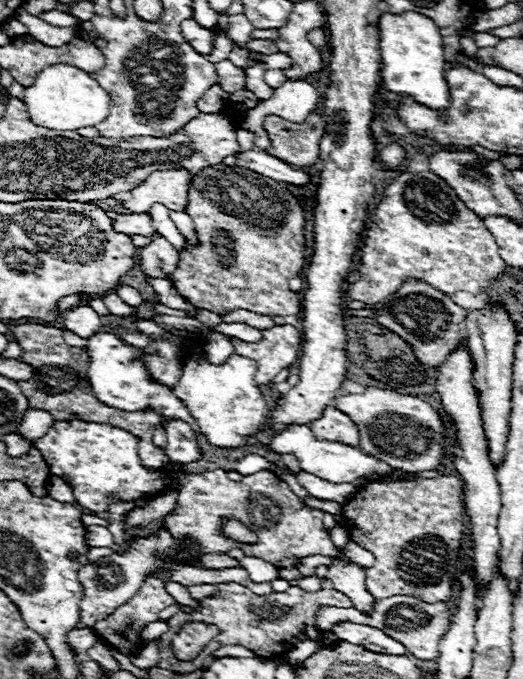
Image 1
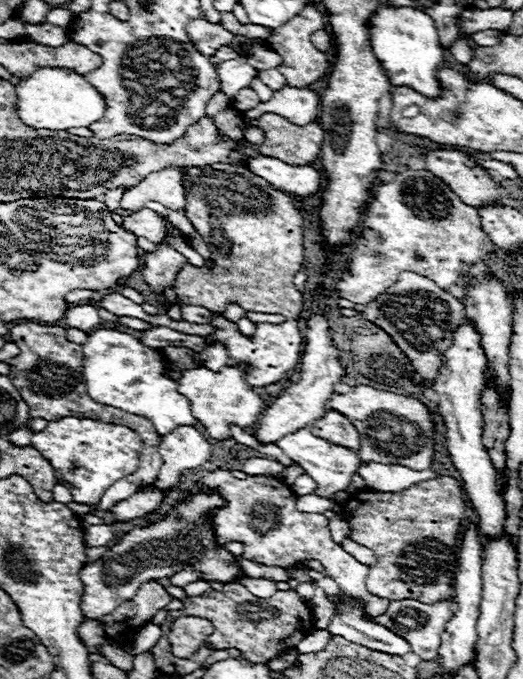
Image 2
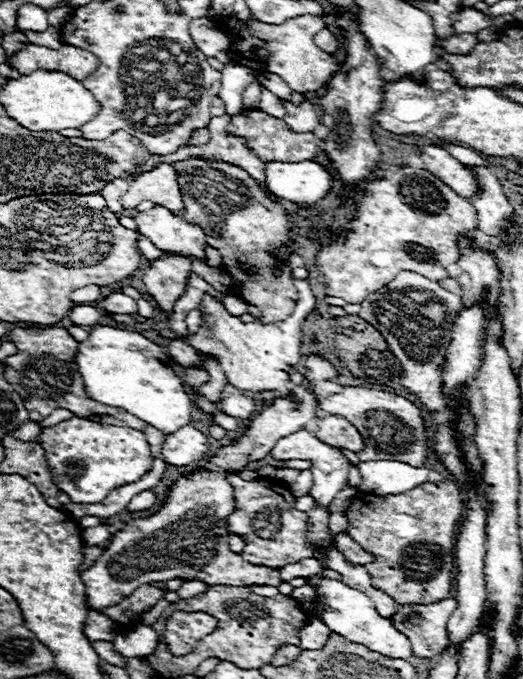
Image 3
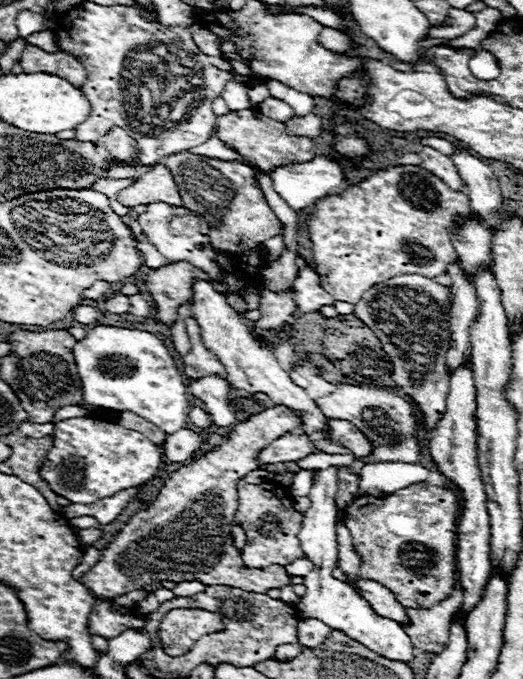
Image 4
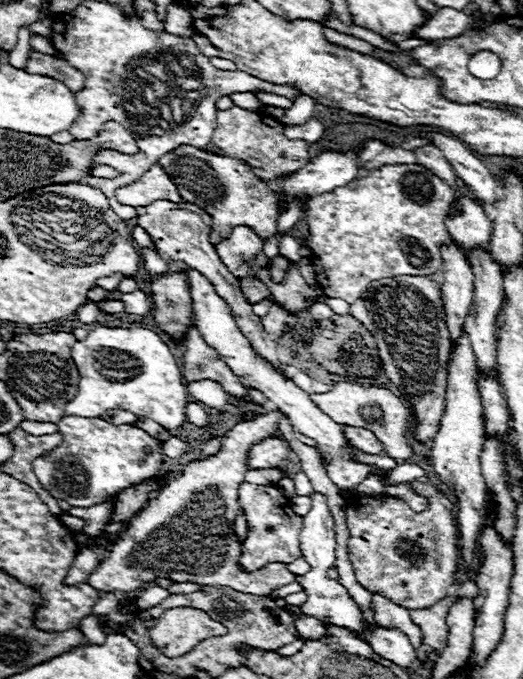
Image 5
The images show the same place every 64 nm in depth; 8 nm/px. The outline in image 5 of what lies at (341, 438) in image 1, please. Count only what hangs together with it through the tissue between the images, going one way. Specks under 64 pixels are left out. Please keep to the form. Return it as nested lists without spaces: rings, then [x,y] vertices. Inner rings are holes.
[[[342,426],[344,428],[344,432],[346,432],[346,436],[350,438],[350,442],[358,448],[358,450],[362,450],[362,452],[366,452],[366,454],[384,454],[384,444],[382,442],[378,442],[378,438],[370,432],[370,430],[364,430],[364,428],[352,428],[352,426]]]

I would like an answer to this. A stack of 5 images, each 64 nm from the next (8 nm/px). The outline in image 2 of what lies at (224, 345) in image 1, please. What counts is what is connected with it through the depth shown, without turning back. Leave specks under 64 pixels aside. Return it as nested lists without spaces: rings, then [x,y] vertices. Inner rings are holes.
[[[214,344],[210,348],[204,348],[200,352],[200,358],[202,358],[202,366],[210,368],[212,372],[220,372],[222,366],[226,366],[226,360],[228,360],[226,350],[224,350],[222,344]]]

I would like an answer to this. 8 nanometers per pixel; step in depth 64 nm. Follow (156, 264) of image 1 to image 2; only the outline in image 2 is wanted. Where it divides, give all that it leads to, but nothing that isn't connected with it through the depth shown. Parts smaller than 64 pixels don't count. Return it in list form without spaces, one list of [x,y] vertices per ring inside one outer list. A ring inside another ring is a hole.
[[[160,244],[158,248],[160,248],[158,252],[144,256],[146,262],[144,262],[142,276],[144,276],[144,282],[158,296],[158,300],[168,308],[168,304],[162,296],[162,290],[164,288],[174,288],[176,276],[182,270],[182,264],[186,264],[186,258],[168,244]]]

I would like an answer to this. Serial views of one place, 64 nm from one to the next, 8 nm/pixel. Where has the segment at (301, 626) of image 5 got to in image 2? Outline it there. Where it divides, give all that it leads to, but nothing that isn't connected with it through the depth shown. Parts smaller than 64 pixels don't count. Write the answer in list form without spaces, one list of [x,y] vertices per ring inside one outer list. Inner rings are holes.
[[[312,628],[310,634],[308,634],[304,640],[300,640],[300,644],[296,646],[296,650],[298,650],[298,654],[306,654],[306,652],[322,650],[322,648],[326,648],[328,638],[330,638],[330,632],[328,632],[328,630]]]

